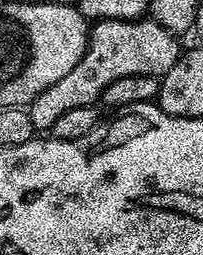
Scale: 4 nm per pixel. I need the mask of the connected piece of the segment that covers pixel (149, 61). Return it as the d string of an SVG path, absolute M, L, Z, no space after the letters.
M150 17L139 19L98 19L91 24L88 32L88 48L86 53L82 53L82 61L66 73L66 77L61 77L59 81L54 81L50 89L42 89L38 97L28 104L26 110L30 113L30 121L36 126L37 132L51 132L54 121L58 121L69 109L79 109L82 105L96 103L101 98L110 85L110 81L119 81L122 77L138 77L139 75L155 75L163 77L174 64L180 60L182 54L181 40L172 32L167 31L162 25L158 25Z

